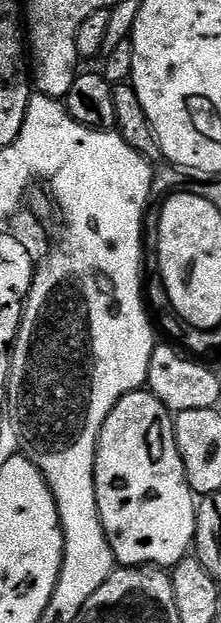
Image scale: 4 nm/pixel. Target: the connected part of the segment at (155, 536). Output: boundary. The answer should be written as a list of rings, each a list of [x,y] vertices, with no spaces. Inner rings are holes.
[[[149,390],[129,392],[127,396],[122,396],[116,402],[112,414],[108,414],[108,418],[100,430],[100,438],[98,439],[98,457],[94,463],[94,489],[96,490],[98,513],[102,519],[102,525],[106,531],[108,542],[114,551],[114,559],[119,565],[150,564],[146,566],[157,566],[162,570],[170,570],[173,569],[175,564],[179,564],[182,560],[187,559],[194,542],[194,527],[196,526],[196,518],[198,517],[196,511],[196,496],[195,493],[190,490],[190,484],[186,480],[184,462],[180,458],[180,450],[176,446],[176,438],[174,437],[174,416]]]

